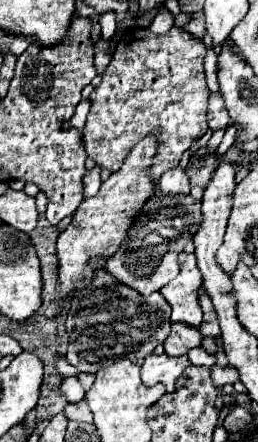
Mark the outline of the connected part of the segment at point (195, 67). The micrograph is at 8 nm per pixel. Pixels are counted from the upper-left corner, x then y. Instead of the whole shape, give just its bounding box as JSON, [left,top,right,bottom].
[83,27,209,183]

